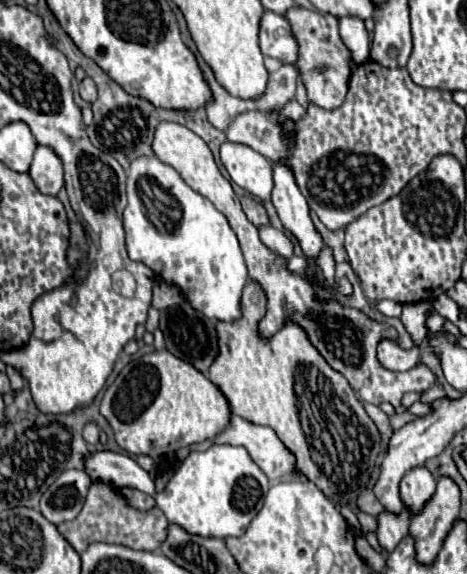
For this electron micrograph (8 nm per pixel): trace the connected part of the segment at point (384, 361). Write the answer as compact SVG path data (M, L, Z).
M382 339L380 347L376 347L376 355L380 359L380 365L388 371L408 371L418 363L420 357L420 349L412 347L412 349L402 349L396 343Z

